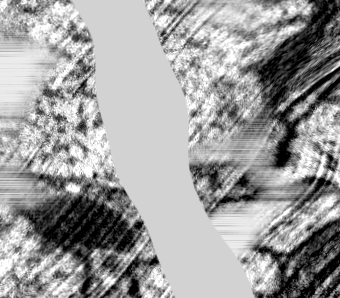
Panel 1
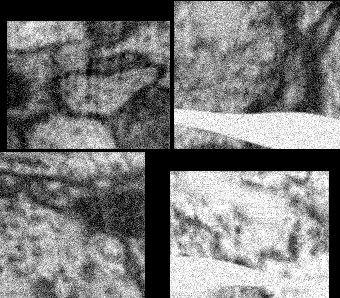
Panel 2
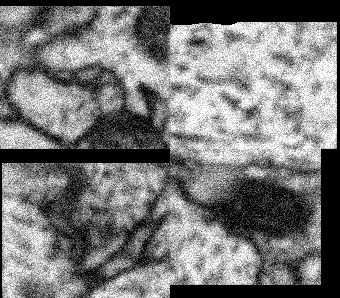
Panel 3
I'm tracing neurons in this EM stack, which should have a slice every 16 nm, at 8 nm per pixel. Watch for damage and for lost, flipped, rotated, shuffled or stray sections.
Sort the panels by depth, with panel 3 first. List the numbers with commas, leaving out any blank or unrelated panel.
3, 1, 2

